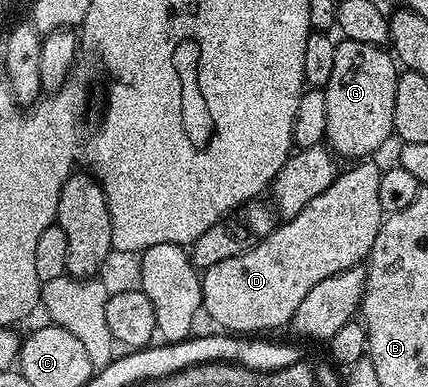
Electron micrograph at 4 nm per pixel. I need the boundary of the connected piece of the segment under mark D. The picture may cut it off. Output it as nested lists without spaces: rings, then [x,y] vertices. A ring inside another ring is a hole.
[[[362,160],[357,164],[351,165],[354,166],[351,170],[343,169],[341,173],[339,173],[338,179],[335,180],[332,184],[328,184],[328,188],[324,188],[324,192],[320,192],[320,196],[316,196],[316,200],[312,200],[312,204],[308,204],[308,208],[304,208],[304,212],[300,212],[296,216],[292,216],[291,218],[285,219],[274,231],[269,234],[264,241],[260,244],[256,244],[256,248],[252,248],[248,252],[244,252],[241,256],[232,256],[232,260],[224,260],[221,264],[212,264],[212,268],[208,268],[202,275],[202,310],[204,311],[205,317],[206,314],[211,318],[212,321],[215,322],[215,327],[221,328],[223,331],[229,332],[235,336],[258,336],[263,332],[270,332],[266,330],[278,330],[283,326],[283,328],[289,327],[290,321],[292,320],[292,316],[296,312],[296,308],[300,308],[300,300],[304,300],[304,296],[308,296],[308,292],[312,292],[312,288],[316,288],[316,284],[320,284],[320,280],[328,280],[328,276],[336,276],[340,272],[344,272],[345,270],[350,270],[353,266],[357,266],[359,264],[365,263],[370,256],[370,249],[372,248],[372,244],[376,240],[376,236],[380,232],[380,228],[382,227],[383,220],[383,212],[380,208],[380,176],[382,175],[383,167],[381,165],[377,166],[374,163],[374,160]]]

